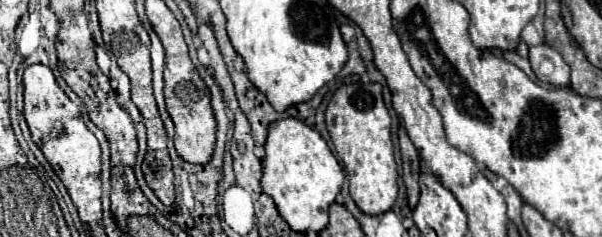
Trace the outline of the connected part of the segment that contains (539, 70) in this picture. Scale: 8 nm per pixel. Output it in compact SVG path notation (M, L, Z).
M548 43L530 47L530 65L542 83L552 83L556 87L566 87L570 83L570 67Z

